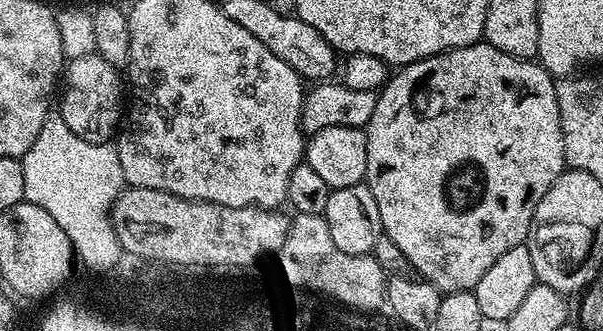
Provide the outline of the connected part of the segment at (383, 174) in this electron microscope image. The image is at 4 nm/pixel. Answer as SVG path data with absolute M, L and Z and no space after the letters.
M483 41L431 55L397 71L400 72L397 75L395 72L383 87L387 91L400 91L402 101L418 85L426 85L430 99L432 89L436 93L436 119L430 119L428 157L420 161L428 165L378 167L376 157L368 155L366 186L376 198L383 234L400 246L421 280L432 283L441 293L472 291L482 281L482 273L502 253L527 240L538 201L546 197L546 189L566 169L556 79L539 62L510 57L510 53L502 53L502 49L494 49Z

